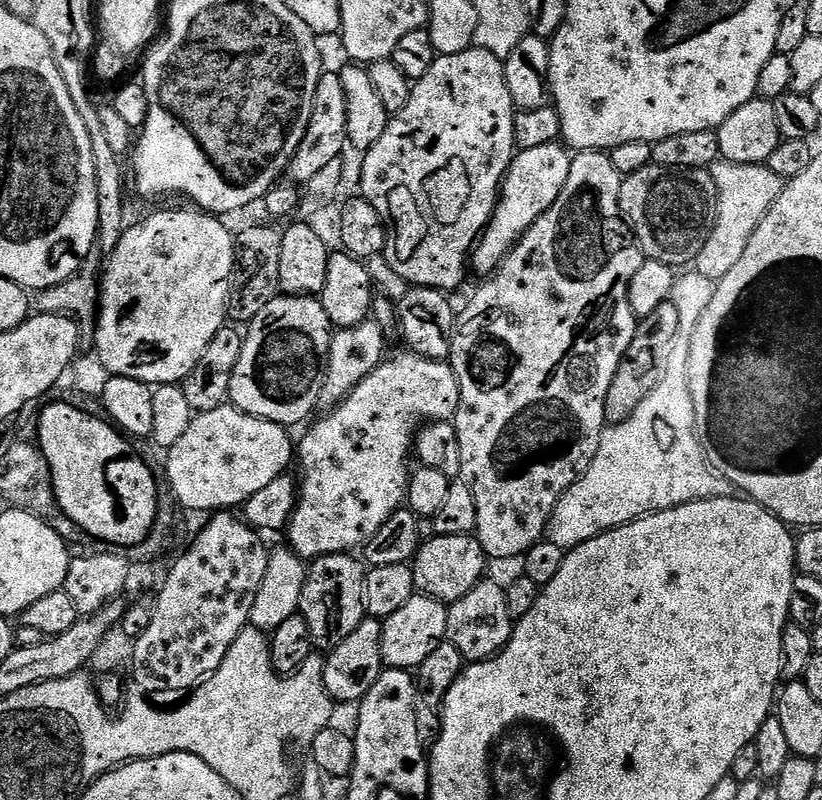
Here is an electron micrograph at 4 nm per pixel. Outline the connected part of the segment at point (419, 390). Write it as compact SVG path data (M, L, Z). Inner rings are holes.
M409 350L401 351L397 356L389 355L381 360L335 405L333 412L314 421L300 440L304 481L298 484L298 495L286 529L291 551L305 561L312 561L316 556L351 553L369 530L397 511L406 496L404 455L407 452L409 455L412 433L421 422L444 422L453 415L458 397L452 369L439 360L418 356Z

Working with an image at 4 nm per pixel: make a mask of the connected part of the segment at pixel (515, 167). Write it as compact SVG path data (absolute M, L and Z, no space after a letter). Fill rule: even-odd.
M556 142L546 146L534 146L534 150L517 151L515 155L504 181L500 184L500 201L497 202L492 217L489 220L487 217L486 227L474 248L474 260L476 256L476 264L484 274L495 272L500 261L520 241L524 231L531 228L543 212L548 211L553 198L560 193L560 187L564 185L564 177L570 163L569 153Z

